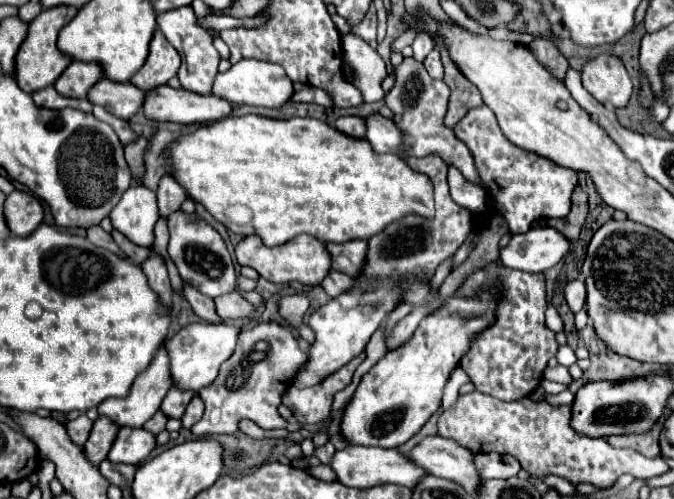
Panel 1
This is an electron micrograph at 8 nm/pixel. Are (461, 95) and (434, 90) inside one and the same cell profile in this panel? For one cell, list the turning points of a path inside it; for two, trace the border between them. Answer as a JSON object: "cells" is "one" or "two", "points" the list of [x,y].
{"cells":"two","points":[[443,80],[444,83],[448,85],[451,91],[449,103],[447,106],[447,113],[444,117],[443,122],[446,127],[453,129]]}

